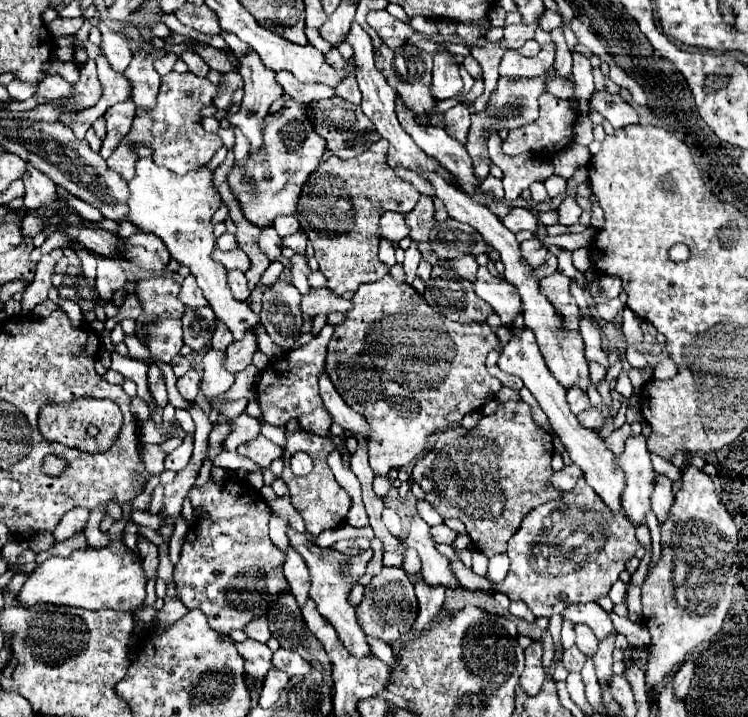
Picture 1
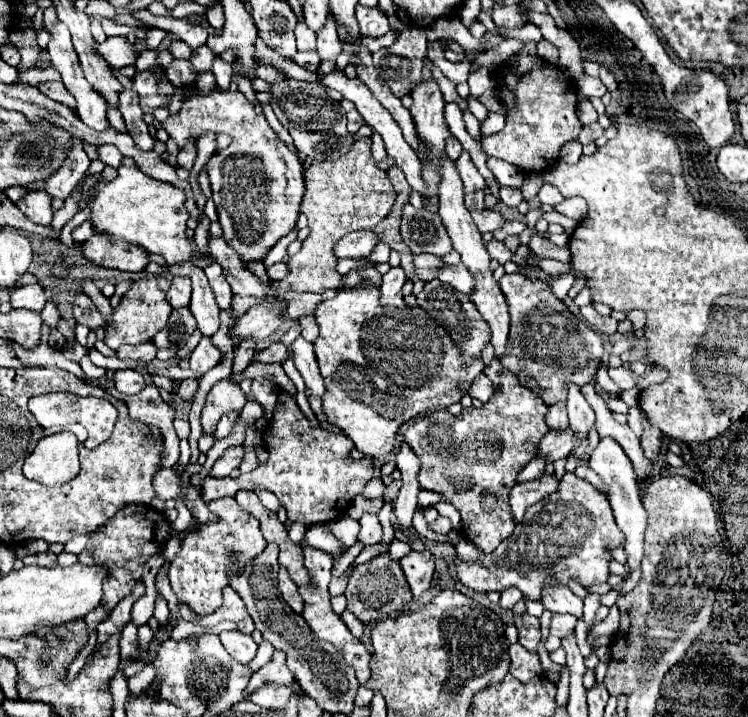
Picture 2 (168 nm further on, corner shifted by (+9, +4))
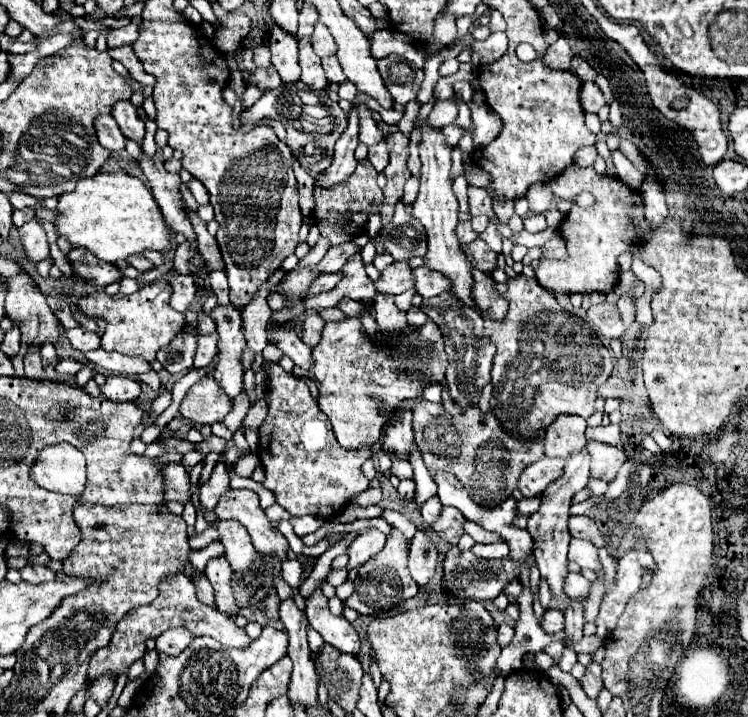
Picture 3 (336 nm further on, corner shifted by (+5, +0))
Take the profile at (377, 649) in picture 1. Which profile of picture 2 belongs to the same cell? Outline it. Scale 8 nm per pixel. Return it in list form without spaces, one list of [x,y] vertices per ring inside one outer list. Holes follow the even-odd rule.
[[[345,610],[345,612],[341,614],[341,618],[343,618],[343,622],[345,622],[347,628],[349,628],[349,632],[351,632],[355,638],[361,640],[361,636],[365,636],[365,626],[363,626],[349,610]]]

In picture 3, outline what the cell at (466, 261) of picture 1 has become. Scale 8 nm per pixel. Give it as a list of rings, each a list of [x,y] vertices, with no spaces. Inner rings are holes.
[[[395,262],[387,266],[381,272],[381,278],[375,282],[377,294],[385,296],[395,296],[409,288],[413,288],[413,270],[409,268],[407,262]]]

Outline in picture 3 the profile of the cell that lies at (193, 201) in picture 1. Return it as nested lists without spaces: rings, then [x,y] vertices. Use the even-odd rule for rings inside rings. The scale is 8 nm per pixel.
[[[97,172],[91,178],[83,178],[73,192],[67,192],[59,198],[59,204],[55,208],[57,220],[55,230],[57,236],[63,236],[73,248],[85,248],[91,254],[95,254],[103,262],[115,262],[125,260],[129,254],[141,254],[143,250],[157,250],[167,254],[171,250],[171,230],[167,228],[161,210],[157,210],[157,204],[153,200],[151,190],[135,176],[129,176],[127,172]]]

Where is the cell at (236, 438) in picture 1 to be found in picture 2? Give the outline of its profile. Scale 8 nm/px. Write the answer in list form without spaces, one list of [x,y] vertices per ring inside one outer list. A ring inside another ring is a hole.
[[[231,378],[217,382],[211,388],[211,392],[207,394],[207,402],[205,402],[205,408],[201,414],[203,434],[215,436],[217,422],[221,420],[221,416],[225,416],[229,412],[241,412],[245,402],[247,402],[245,394],[241,392],[237,382],[233,382]]]

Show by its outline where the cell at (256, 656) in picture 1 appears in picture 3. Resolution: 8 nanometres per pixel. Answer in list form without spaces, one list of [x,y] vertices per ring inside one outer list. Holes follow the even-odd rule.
[[[177,574],[161,582],[159,596],[149,606],[135,608],[133,612],[129,612],[129,616],[121,620],[121,624],[117,624],[117,632],[113,632],[109,646],[101,648],[101,652],[95,652],[91,658],[89,672],[87,672],[89,682],[95,682],[101,676],[119,678],[121,674],[125,674],[129,670],[127,666],[131,666],[135,660],[139,660],[145,654],[145,640],[157,638],[169,628],[185,628],[191,636],[211,636],[217,642],[225,646],[233,646],[233,648],[245,648],[245,644],[251,642],[251,638],[245,634],[243,628],[235,624],[233,618],[221,614],[217,608],[209,608],[201,604],[195,598],[193,582],[187,576]]]

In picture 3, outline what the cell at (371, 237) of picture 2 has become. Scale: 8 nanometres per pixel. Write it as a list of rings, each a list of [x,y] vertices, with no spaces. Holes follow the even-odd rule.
[[[345,242],[345,244],[337,244],[337,246],[331,246],[329,252],[325,254],[325,258],[317,264],[317,272],[319,274],[335,274],[341,270],[341,266],[355,254],[359,252],[361,248],[355,246],[355,242]]]

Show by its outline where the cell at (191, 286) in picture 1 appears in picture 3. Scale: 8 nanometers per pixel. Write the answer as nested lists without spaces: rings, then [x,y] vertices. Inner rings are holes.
[[[173,276],[169,278],[169,284],[173,288],[173,294],[171,294],[171,300],[169,304],[179,310],[179,312],[185,312],[185,308],[189,306],[189,300],[193,300],[195,296],[195,284],[193,284],[193,278],[191,276]]]

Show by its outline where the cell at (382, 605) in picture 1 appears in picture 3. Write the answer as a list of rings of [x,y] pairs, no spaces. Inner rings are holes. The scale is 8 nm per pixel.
[[[393,528],[393,532],[387,534],[385,548],[357,570],[357,578],[353,582],[355,592],[345,600],[345,604],[357,610],[359,614],[381,614],[413,598],[417,594],[417,582],[409,576],[407,552],[409,552],[409,542],[397,528]]]

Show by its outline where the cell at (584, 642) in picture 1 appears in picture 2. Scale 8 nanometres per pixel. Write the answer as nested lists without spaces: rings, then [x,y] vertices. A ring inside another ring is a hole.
[[[553,614],[551,620],[551,634],[559,636],[559,638],[567,638],[569,634],[575,632],[577,626],[577,618],[569,616],[569,614]]]

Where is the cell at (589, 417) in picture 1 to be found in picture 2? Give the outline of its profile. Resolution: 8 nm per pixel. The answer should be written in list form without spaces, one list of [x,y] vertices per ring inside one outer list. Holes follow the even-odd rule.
[[[571,428],[555,430],[555,432],[549,432],[549,436],[545,436],[545,440],[541,440],[537,454],[545,456],[549,462],[553,462],[557,458],[569,456],[569,452],[575,448],[575,444],[577,444],[577,432],[573,432]]]

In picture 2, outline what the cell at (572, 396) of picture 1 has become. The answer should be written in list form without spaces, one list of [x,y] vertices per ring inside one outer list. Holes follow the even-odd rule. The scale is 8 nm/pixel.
[[[557,402],[553,406],[549,406],[549,412],[545,416],[545,422],[551,430],[557,430],[557,428],[567,428],[567,410],[565,410],[565,402]]]

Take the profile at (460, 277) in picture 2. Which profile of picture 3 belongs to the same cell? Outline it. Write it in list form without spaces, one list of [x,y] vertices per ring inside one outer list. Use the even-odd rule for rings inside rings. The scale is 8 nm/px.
[[[425,266],[415,268],[413,276],[415,276],[415,292],[423,300],[429,300],[441,292],[449,292],[449,280],[445,280],[445,276],[437,276],[437,272],[429,272],[429,268]]]

